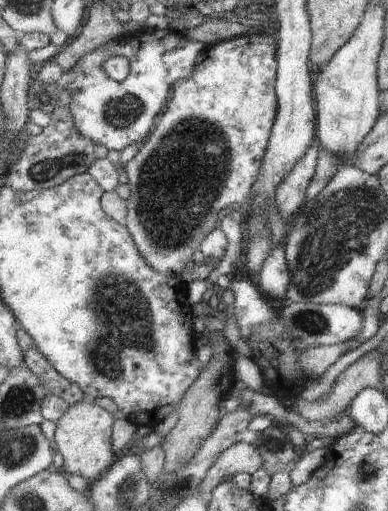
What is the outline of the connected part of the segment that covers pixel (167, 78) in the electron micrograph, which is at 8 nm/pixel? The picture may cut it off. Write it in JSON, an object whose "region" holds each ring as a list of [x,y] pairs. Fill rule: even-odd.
{"region":[[[147,27],[146,30],[128,34],[124,39],[111,40],[109,44],[86,54],[73,68],[76,78],[67,86],[73,98],[70,107],[77,122],[75,126],[97,146],[103,145],[109,150],[122,152],[131,144],[144,144],[154,131],[160,114],[167,110],[174,86],[179,80],[191,80],[195,76],[201,52],[207,47],[207,43],[191,40],[183,32]],[[114,56],[125,56],[130,62],[130,75],[123,82],[110,78],[103,69],[103,64]]]}

